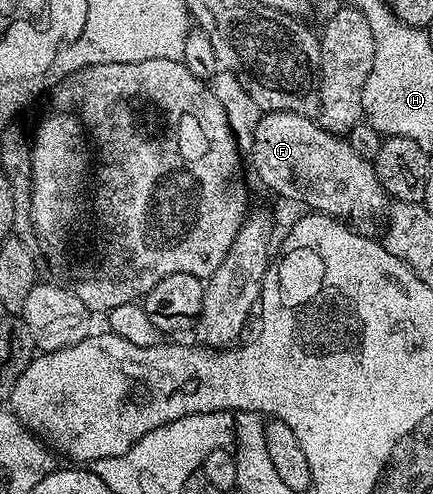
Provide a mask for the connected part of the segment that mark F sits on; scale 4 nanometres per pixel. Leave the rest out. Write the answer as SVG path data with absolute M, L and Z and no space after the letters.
M280 110L260 113L249 154L251 166L255 169L260 184L268 186L273 193L280 194L291 202L304 202L308 211L318 212L335 220L348 218L351 221L348 222L350 229L363 236L375 236L375 233L378 235L384 229L389 218L389 195L383 191L374 165L361 160L361 156L353 152L346 137L330 134L314 117Z

